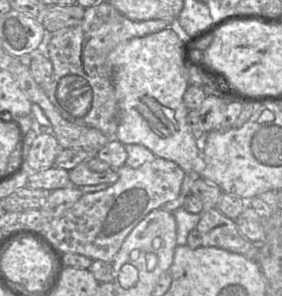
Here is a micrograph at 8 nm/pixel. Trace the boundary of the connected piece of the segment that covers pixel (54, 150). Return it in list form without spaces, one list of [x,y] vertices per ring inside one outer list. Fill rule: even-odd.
[[[43,131],[35,137],[30,145],[23,168],[29,171],[29,175],[51,168],[55,159],[63,148],[51,132]]]

